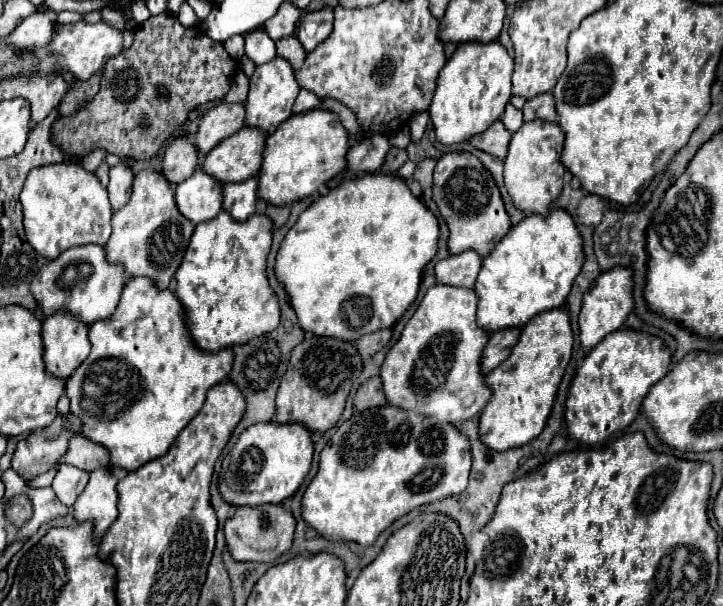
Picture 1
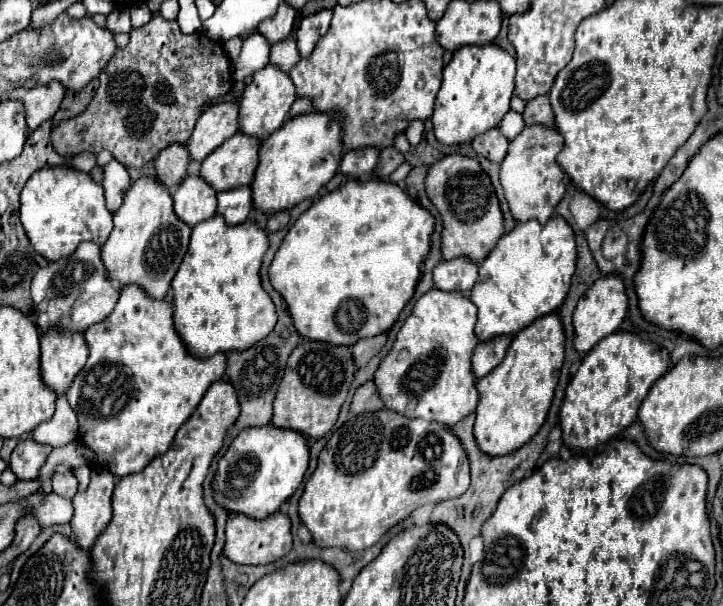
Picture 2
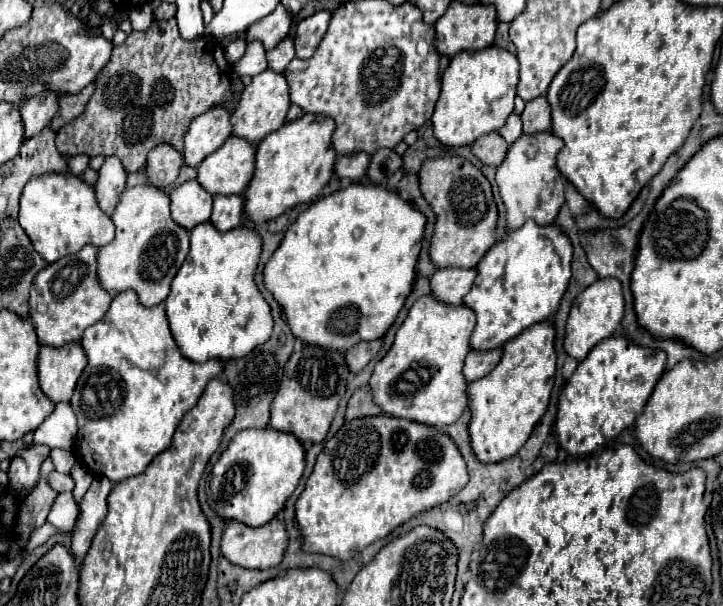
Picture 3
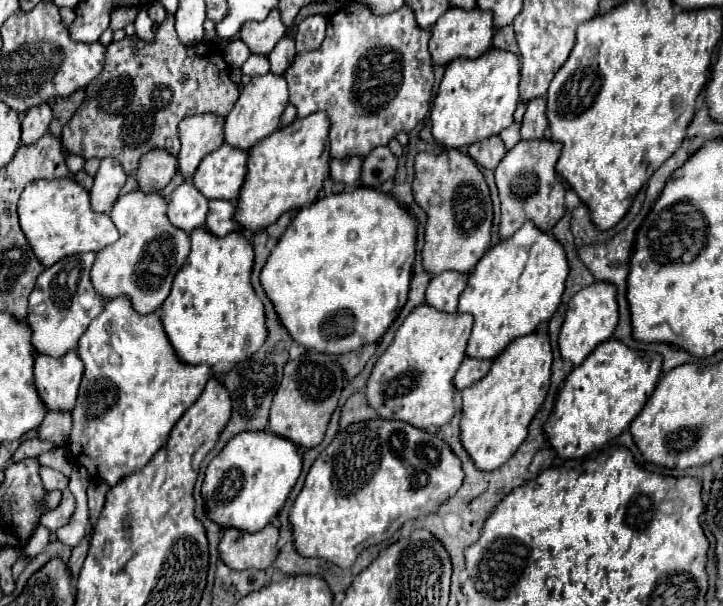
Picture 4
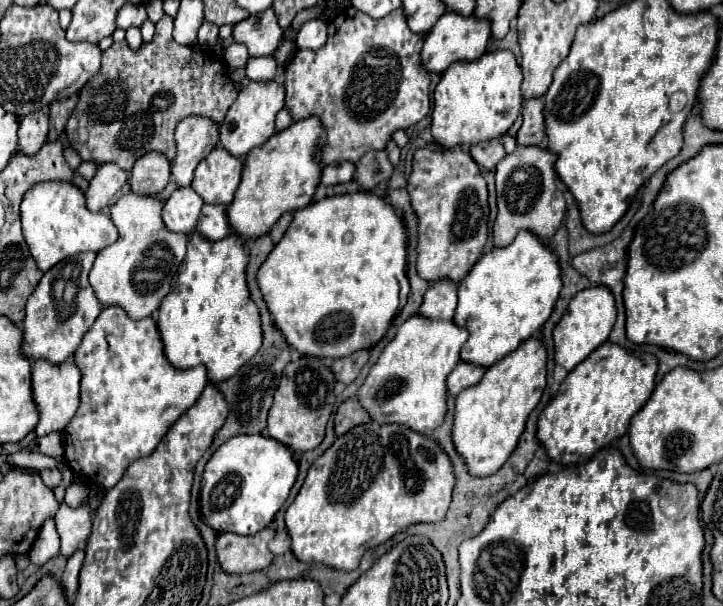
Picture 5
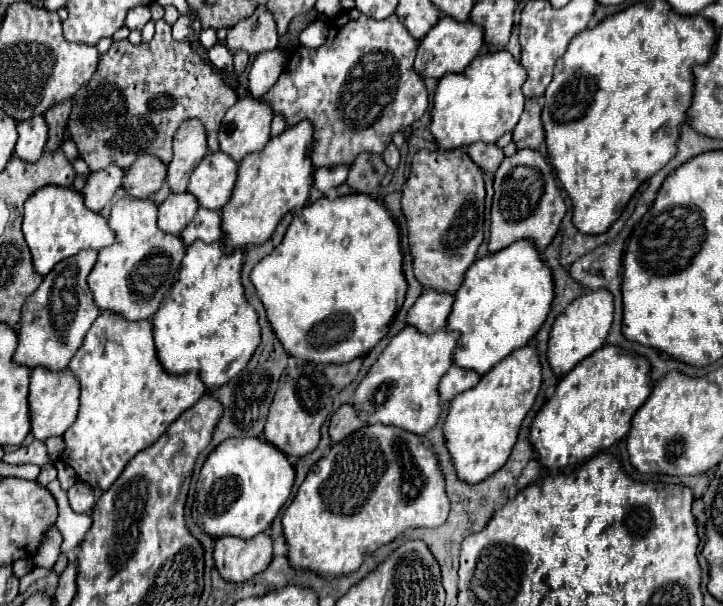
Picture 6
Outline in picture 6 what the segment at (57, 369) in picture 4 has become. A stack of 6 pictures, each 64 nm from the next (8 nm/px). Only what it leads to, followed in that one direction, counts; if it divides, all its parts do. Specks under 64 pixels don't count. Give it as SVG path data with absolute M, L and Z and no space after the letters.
M70 368L60 370L60 374L48 374L48 370L32 370L30 378L30 420L32 434L36 440L46 440L50 436L62 436L74 422L78 412L78 394L80 386L76 384L76 376Z

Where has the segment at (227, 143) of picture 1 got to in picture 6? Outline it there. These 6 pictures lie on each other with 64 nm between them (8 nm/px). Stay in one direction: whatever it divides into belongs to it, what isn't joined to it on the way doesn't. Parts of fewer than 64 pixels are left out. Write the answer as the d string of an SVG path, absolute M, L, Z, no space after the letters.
M222 150L208 154L196 168L188 184L200 206L220 210L224 202L232 198L232 190L238 178L238 162L232 162Z

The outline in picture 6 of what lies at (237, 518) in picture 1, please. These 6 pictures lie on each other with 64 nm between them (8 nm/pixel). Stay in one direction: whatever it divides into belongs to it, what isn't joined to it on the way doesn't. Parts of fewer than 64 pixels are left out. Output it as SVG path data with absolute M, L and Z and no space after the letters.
M264 530L248 540L236 536L216 538L214 562L224 580L244 582L254 574L266 570L270 560L272 560L270 530Z

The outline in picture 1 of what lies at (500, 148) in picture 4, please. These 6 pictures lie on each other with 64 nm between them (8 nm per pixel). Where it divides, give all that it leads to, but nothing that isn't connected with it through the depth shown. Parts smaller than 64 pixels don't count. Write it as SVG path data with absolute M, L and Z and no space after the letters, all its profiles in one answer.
M496 120L484 134L476 134L468 142L474 148L478 148L482 152L488 152L496 158L506 158L510 138L512 138L512 132L500 120Z

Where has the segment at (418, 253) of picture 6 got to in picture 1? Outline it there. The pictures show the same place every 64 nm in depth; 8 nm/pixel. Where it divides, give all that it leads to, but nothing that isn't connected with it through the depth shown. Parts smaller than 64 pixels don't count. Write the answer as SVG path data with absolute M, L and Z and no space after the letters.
M448 152L438 160L434 168L434 202L450 228L450 254L460 254L462 250L472 248L484 258L512 228L504 200L490 170L470 152Z

